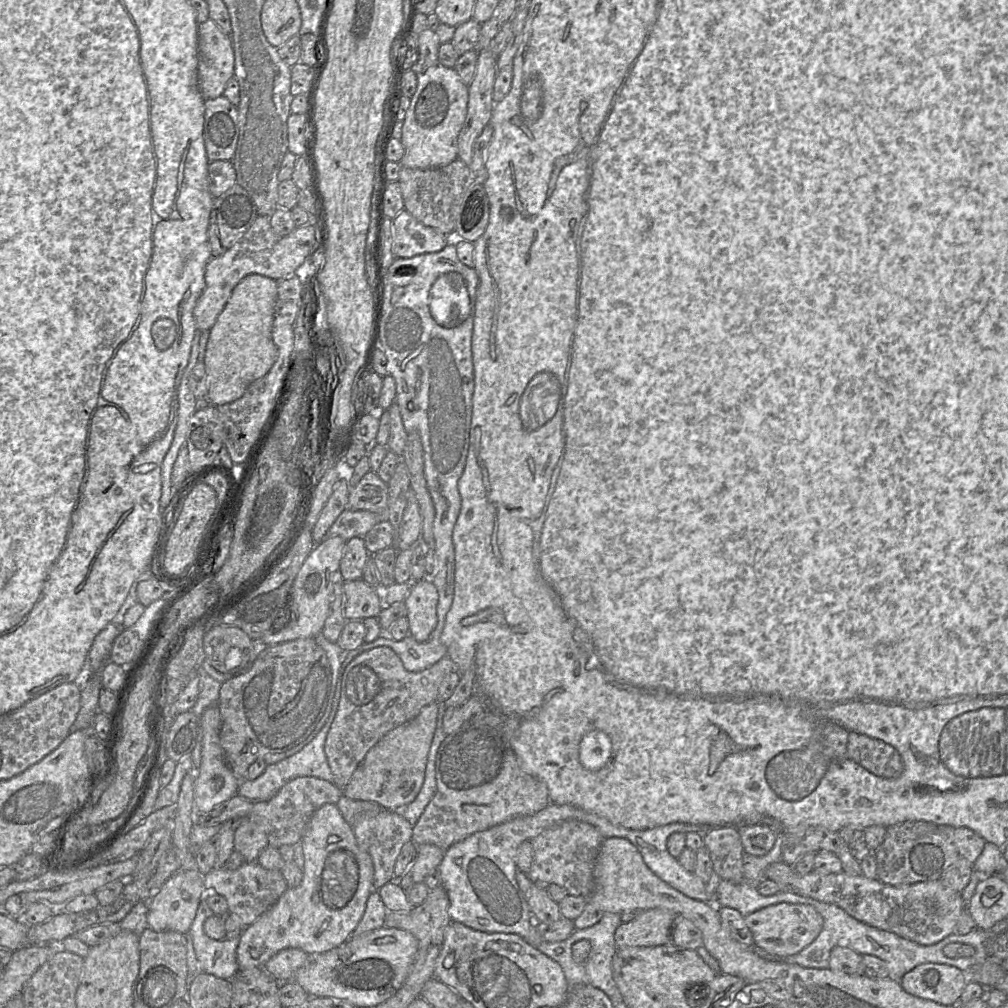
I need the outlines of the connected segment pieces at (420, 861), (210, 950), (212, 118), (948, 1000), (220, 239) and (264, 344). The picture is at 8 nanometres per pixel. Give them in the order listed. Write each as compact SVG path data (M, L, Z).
M422 844L417 847L417 855L410 867L398 880L403 890L414 884L424 882L425 878L438 869L445 851L433 844Z
M205 899L199 903L193 923L188 931L192 937L195 956L203 973L211 974L220 979L231 980L239 970L236 950L240 937L215 940L204 932L204 922L214 915Z
M223 95L205 100L204 143L209 161L232 161L238 140L236 107Z
M925 963L907 972L899 982L913 996L951 1006L959 1004L968 976L951 965Z
M237 183L213 199L208 240L212 256L219 256L250 228L257 211L251 196Z
M259 274L244 277L233 289L224 309L210 329L204 364L208 376L207 398L214 406L239 399L248 386L263 377L277 359L272 324L277 281Z

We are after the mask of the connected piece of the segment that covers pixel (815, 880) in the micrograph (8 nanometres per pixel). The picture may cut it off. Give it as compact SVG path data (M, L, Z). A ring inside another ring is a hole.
M810 871L791 878L791 889L801 896L839 906L853 918L870 926L895 933L921 945L932 945L954 933L966 905L959 892L945 887L940 880L892 886L864 875L853 876L841 871L825 874Z

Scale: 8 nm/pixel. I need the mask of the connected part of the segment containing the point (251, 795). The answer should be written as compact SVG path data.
M361 646L358 648L348 651L347 656L345 657L343 663L341 664L338 678L336 681L335 691L334 691L334 698L332 703L331 712L322 727L322 729L317 733L317 735L308 743L306 744L299 752L296 754L285 758L277 763L267 765L264 772L254 780L241 780L240 785L237 790L237 795L242 797L248 798L252 801L267 801L271 799L287 782L303 776L312 776L317 777L320 779L327 780L329 782L333 781L333 774L331 772L330 766L327 761L327 757L325 754L325 742L327 738L327 734L330 730L332 722L336 716L339 700L341 697L341 682L344 670L348 666L348 664L358 655L361 654Z

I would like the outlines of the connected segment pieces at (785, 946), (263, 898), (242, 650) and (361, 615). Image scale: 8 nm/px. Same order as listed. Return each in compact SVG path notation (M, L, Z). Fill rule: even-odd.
M778 903L764 907L745 917L754 945L778 956L795 955L810 945L823 928L823 917L811 905Z
M244 862L235 870L213 868L203 877L206 893L222 895L231 914L238 915L244 926L253 924L262 914L269 910L287 890L287 883L279 870L268 870L257 862Z
M213 624L203 638L204 659L220 673L235 677L256 659L253 640L241 628Z
M363 579L345 581L343 591L344 617L347 621L378 617L386 606L382 599L382 591L376 591Z

